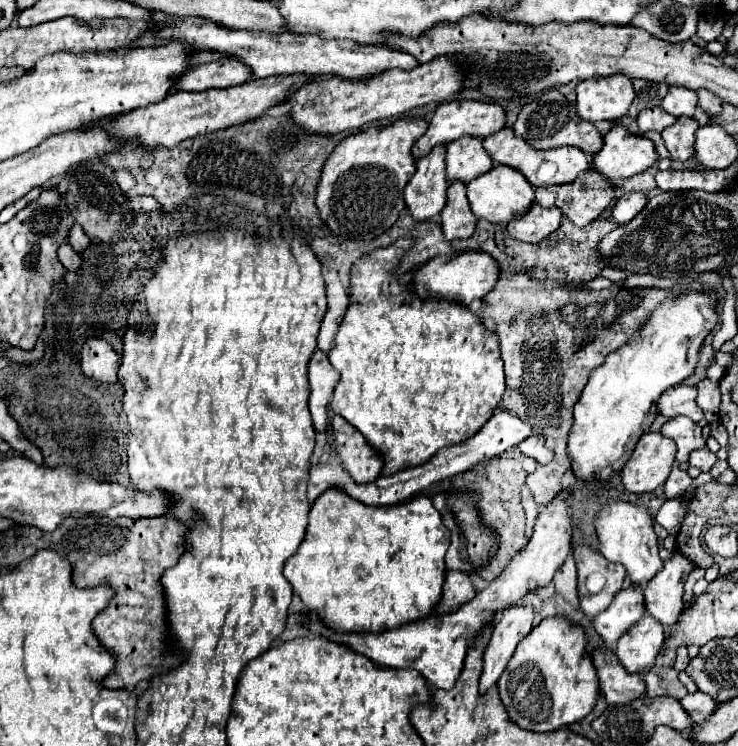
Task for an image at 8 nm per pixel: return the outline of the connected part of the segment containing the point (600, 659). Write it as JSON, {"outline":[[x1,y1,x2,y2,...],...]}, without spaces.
{"outline":[[592,651,592,657,600,679,600,689,610,705,626,705,646,693,642,675,626,673,614,653]]}

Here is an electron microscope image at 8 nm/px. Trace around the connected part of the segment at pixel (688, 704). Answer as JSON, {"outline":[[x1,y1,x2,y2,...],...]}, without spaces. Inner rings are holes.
{"outline":[[696,691,696,693,688,693,686,697,682,697,680,705,682,709,686,709,686,713,692,717,694,723,702,723,706,717,710,717,718,701,714,701,710,695,702,691]]}

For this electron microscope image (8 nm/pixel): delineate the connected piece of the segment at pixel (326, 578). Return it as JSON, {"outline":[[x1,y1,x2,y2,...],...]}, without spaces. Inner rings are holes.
{"outline":[[332,487,332,489,324,491,314,501,314,505,310,507,304,541,298,547,298,551,286,561,284,577,290,581,294,593,298,593,298,597,302,599,306,611,312,611,316,617,320,617,326,627,336,629,340,633,350,633,350,631,354,631,354,633,380,633,380,631,394,629,394,627,400,627,404,623,410,623,410,621,418,621,418,619,428,617,432,613,434,605,438,603,438,599,442,595,442,585,444,585,444,575,446,575,444,555,448,551,448,545,450,545,450,531,444,527,442,515,438,513,438,509,432,505,432,501,428,497,418,495,418,497,410,499,406,503,392,505,392,507,366,507,364,503,358,503,356,499,350,499,350,495,346,495,342,489]]}

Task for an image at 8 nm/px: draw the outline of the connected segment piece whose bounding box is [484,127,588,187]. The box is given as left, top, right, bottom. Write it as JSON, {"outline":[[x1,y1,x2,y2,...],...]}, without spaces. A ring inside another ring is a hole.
{"outline":[[504,127,502,131,490,135,484,139,484,149,488,155,502,165,518,169,534,187,550,187,550,185,562,185,562,183,572,183,582,171,588,169,586,155,578,151,578,147,558,147,558,149,548,149,548,151,538,151,530,147,522,137,516,137,512,127]]}

